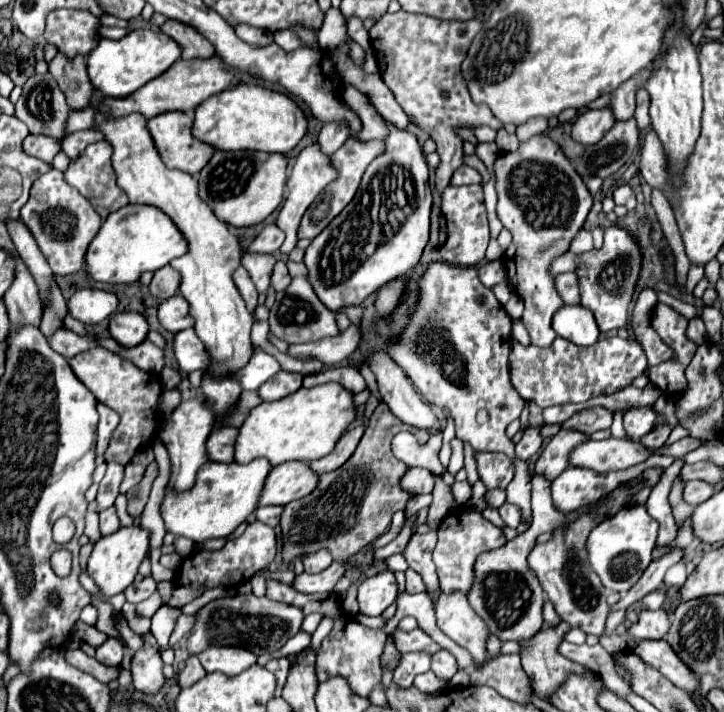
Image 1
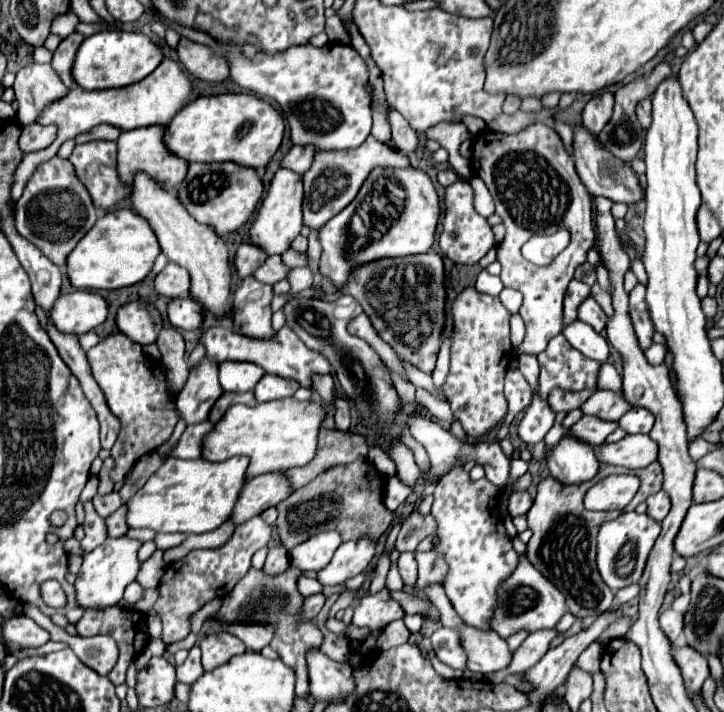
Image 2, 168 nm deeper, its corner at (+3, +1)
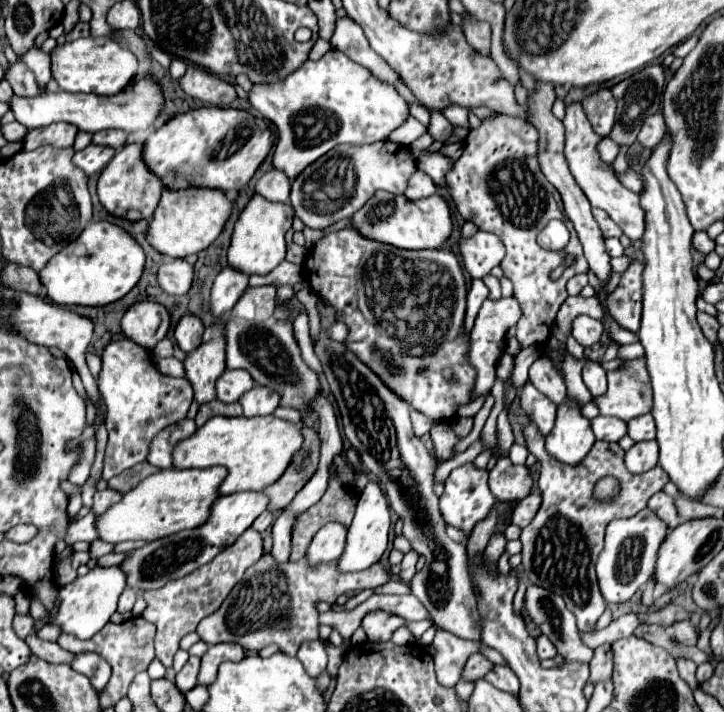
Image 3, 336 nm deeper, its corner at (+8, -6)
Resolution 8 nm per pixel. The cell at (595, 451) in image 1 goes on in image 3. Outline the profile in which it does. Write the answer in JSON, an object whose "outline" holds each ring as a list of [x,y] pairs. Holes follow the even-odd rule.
{"outline":[[[656,441],[634,443],[634,447],[630,447],[624,455],[624,463],[630,473],[638,473],[638,475],[646,473],[658,463],[658,443]]]}

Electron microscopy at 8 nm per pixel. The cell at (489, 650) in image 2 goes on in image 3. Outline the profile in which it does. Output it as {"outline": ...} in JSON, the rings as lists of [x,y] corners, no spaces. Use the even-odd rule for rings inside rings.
{"outline":[[[494,665],[486,675],[484,675],[486,681],[490,681],[494,687],[502,689],[502,691],[510,691],[510,693],[518,693],[518,679],[516,679],[516,673],[512,669],[508,669],[506,665]]]}

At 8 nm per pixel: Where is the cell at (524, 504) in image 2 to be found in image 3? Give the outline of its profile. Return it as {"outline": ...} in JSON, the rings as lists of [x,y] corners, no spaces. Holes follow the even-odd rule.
{"outline":[[[534,491],[534,493],[530,493],[528,497],[520,499],[520,501],[516,503],[514,511],[512,511],[512,523],[518,525],[518,527],[526,527],[526,525],[532,521],[532,517],[536,515],[538,505],[540,505],[540,495],[538,495],[538,491]]]}

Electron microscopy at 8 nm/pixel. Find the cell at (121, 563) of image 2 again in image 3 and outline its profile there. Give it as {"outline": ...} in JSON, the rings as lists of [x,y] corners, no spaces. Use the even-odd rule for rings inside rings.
{"outline":[[[120,565],[94,567],[84,577],[76,577],[72,583],[60,587],[56,607],[50,613],[52,623],[62,625],[64,633],[74,633],[80,639],[90,639],[96,635],[112,617],[118,605],[118,597],[126,589],[126,575]]]}

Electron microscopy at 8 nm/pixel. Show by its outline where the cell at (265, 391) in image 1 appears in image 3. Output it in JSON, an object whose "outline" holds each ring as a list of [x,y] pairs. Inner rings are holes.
{"outline":[[[256,385],[252,391],[244,393],[240,399],[240,405],[244,409],[246,417],[254,417],[254,415],[270,415],[274,413],[274,409],[280,405],[280,395],[276,391],[272,391],[270,387],[264,385]]]}

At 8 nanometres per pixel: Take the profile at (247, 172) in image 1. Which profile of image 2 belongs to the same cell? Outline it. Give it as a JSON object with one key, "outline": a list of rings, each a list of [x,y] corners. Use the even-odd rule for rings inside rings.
{"outline":[[[189,164],[189,172],[177,188],[177,198],[187,212],[201,224],[211,226],[219,236],[241,228],[257,210],[263,196],[263,182],[253,168],[239,164]]]}

